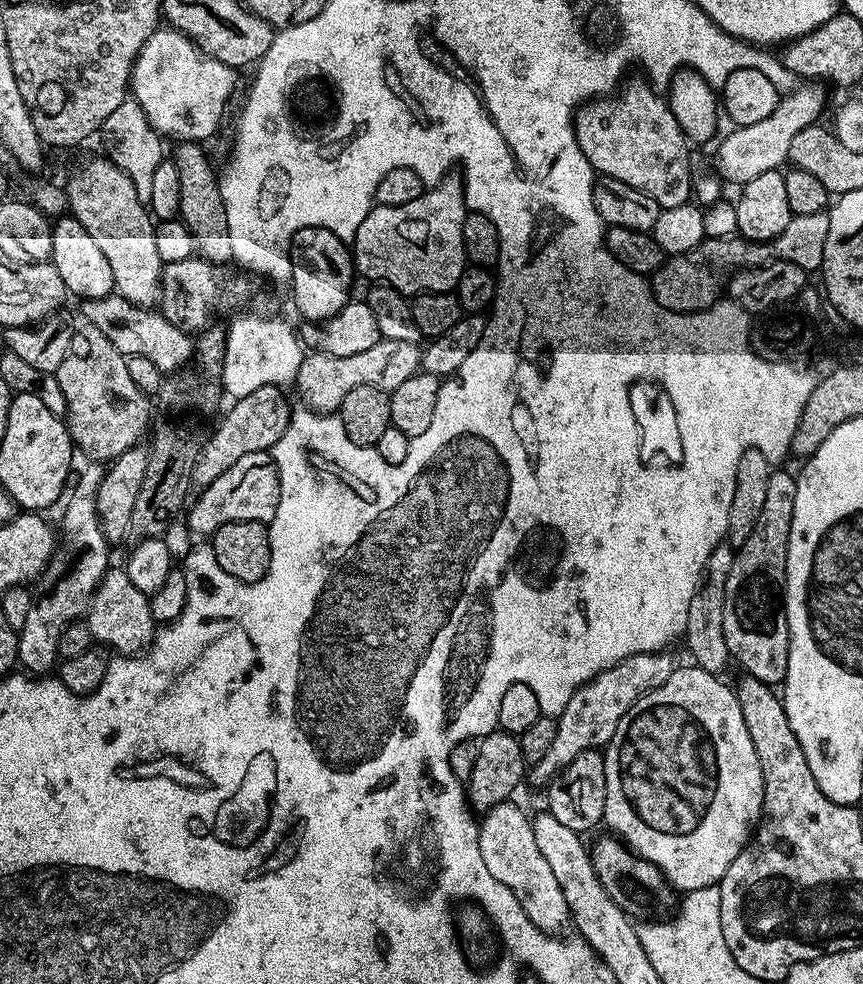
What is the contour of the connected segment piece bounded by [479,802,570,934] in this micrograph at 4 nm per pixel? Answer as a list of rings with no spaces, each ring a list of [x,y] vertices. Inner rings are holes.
[[[512,803],[499,804],[483,813],[479,821],[482,862],[486,862],[486,870],[490,870],[490,874],[494,874],[502,886],[515,892],[522,910],[526,910],[534,926],[549,934],[563,933],[563,928],[570,924],[566,894],[562,894],[562,886],[558,886],[554,870],[550,870],[546,858],[542,858],[542,850],[538,850],[538,842],[534,842],[529,813],[524,813],[518,805]]]

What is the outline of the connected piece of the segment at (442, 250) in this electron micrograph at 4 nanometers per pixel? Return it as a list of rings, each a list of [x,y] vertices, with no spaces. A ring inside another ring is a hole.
[[[455,172],[448,176],[446,190],[433,197],[423,194],[403,207],[373,205],[352,232],[353,267],[370,282],[383,281],[405,296],[453,291],[468,267],[462,236],[467,213],[463,177]]]

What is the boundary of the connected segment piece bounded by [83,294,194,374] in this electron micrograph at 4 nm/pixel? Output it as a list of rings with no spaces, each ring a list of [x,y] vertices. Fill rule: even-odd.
[[[115,294],[87,301],[83,307],[85,316],[83,319],[98,330],[102,330],[102,334],[106,334],[106,338],[110,338],[112,345],[126,358],[129,356],[147,358],[165,374],[179,373],[187,365],[184,363],[187,360],[189,363],[193,359],[193,337],[187,332],[178,330],[178,326],[166,322],[166,318],[161,316],[159,311],[140,308]]]

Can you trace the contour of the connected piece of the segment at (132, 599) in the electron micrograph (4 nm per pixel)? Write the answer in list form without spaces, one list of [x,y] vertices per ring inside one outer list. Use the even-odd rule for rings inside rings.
[[[120,566],[109,567],[102,578],[92,604],[88,607],[86,622],[90,626],[93,641],[116,654],[143,653],[158,631],[158,625],[150,614],[150,597],[142,594],[142,590],[130,582]]]

